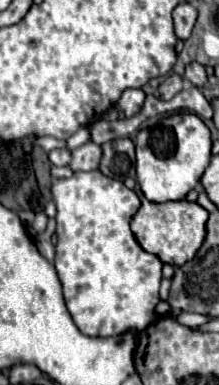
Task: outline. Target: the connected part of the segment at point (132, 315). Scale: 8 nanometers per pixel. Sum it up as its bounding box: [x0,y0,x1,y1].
[53,171,163,337]

